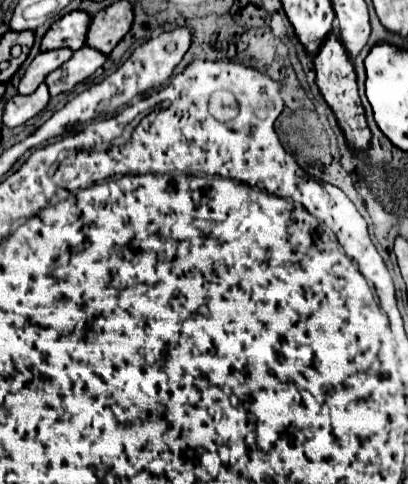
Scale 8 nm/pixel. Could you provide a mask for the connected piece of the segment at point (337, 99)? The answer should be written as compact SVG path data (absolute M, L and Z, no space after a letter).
M330 32L330 36L326 36L326 42L320 46L316 58L314 58L314 68L316 68L316 84L324 96L324 100L328 102L328 106L334 110L340 128L346 134L348 146L352 150L366 150L368 142L370 142L370 130L364 118L364 108L358 96L358 86L356 86L356 70L354 64L348 58L346 48L342 48L342 44L338 42L338 34Z

